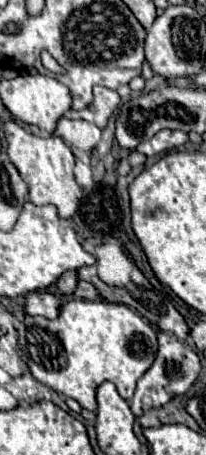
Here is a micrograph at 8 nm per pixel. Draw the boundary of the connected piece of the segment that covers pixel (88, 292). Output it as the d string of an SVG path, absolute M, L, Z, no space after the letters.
M80 281L78 287L76 287L76 291L74 291L74 295L80 297L80 299L90 299L90 301L98 299L98 291L96 291L94 285L88 283L88 281Z

